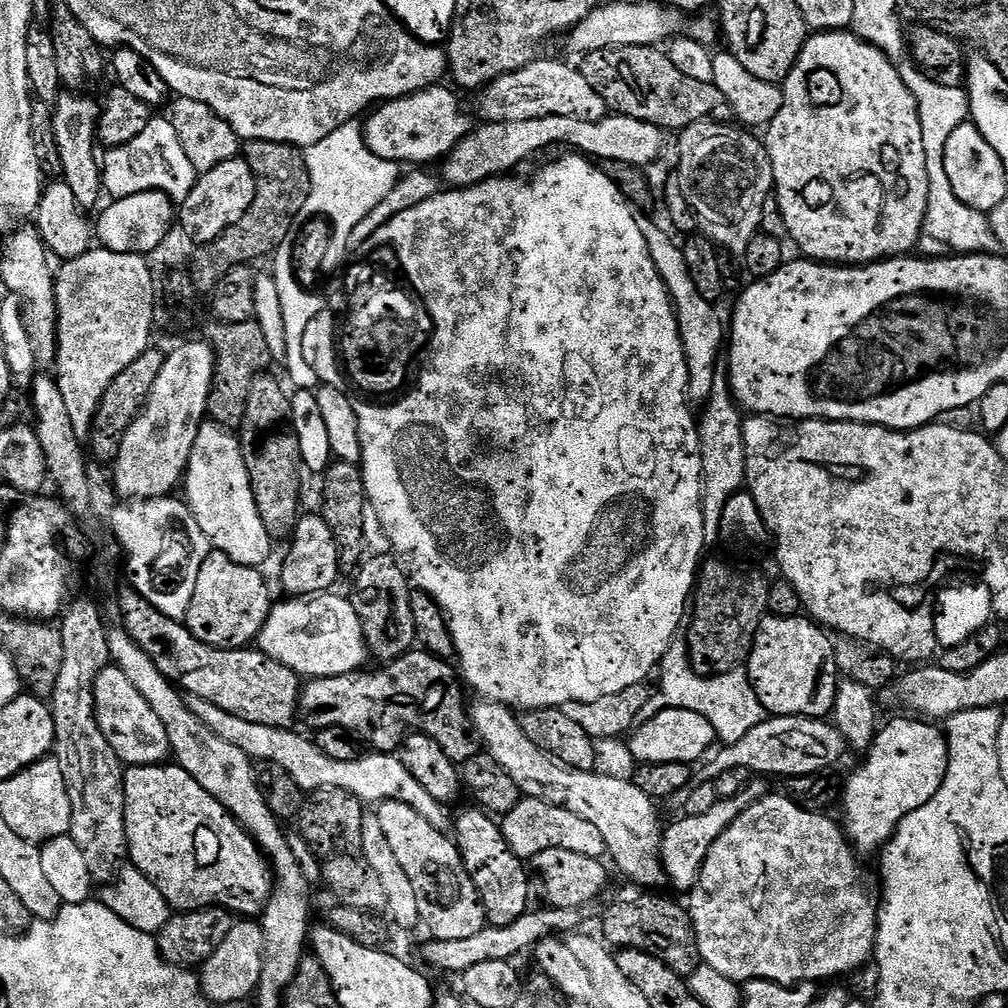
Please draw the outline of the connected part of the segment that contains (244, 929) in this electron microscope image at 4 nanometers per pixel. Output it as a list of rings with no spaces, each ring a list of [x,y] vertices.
[[[240,918],[233,923],[230,934],[226,934],[222,946],[210,954],[210,958],[199,969],[200,988],[209,1005],[226,1006],[230,1002],[247,1001],[260,985],[262,958],[264,957],[264,930],[255,919]]]

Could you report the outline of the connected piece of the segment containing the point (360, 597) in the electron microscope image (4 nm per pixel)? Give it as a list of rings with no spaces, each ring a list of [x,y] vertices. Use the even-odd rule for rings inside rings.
[[[376,556],[365,559],[362,567],[355,573],[356,589],[350,593],[354,610],[360,615],[362,630],[364,631],[365,649],[379,662],[391,662],[413,651],[416,639],[416,615],[410,576],[407,571],[396,565],[397,557]],[[409,588],[409,589],[408,589]],[[412,591],[412,592],[411,592]]]

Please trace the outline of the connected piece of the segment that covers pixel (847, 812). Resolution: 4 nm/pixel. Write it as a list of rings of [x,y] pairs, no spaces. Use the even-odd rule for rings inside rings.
[[[908,718],[912,720],[896,720],[893,724],[888,724],[879,729],[876,733],[876,739],[872,742],[872,747],[868,750],[867,754],[863,757],[864,765],[853,774],[848,780],[848,785],[845,783],[842,788],[842,805],[844,804],[844,820],[846,825],[846,835],[855,851],[861,857],[879,853],[884,845],[892,839],[895,834],[897,826],[903,822],[910,813],[918,810],[922,806],[926,806],[926,802],[930,802],[930,798],[934,798],[934,794],[938,794],[938,790],[942,786],[942,782],[946,778],[946,770],[948,769],[948,737],[943,731],[940,732],[935,723],[925,722],[920,718]]]

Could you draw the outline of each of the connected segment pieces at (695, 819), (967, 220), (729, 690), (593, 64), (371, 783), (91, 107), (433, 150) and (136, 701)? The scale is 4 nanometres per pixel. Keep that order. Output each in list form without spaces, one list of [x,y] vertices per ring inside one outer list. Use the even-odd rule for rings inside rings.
[[[749,783],[747,787],[736,793],[734,796],[726,796],[717,799],[706,814],[697,816],[684,816],[680,818],[677,824],[672,824],[663,829],[662,839],[660,841],[660,859],[664,876],[668,878],[673,888],[689,893],[696,885],[696,880],[700,873],[700,868],[706,862],[706,854],[710,854],[710,846],[718,842],[722,833],[733,824],[741,814],[755,804],[757,800],[763,800],[766,796],[766,790],[760,784]]]
[[[911,66],[903,69],[904,81],[918,102],[918,112],[922,122],[922,142],[926,150],[926,174],[928,175],[928,209],[924,219],[924,231],[927,239],[937,240],[940,244],[952,248],[956,254],[992,254],[997,251],[996,235],[992,229],[992,221],[985,213],[966,206],[954,194],[954,186],[950,186],[950,178],[946,175],[946,144],[958,126],[969,119],[968,93],[963,87],[947,88],[932,79],[919,67]]]
[[[669,650],[658,665],[660,692],[658,688],[658,694],[653,695],[651,702],[642,710],[641,721],[649,720],[651,716],[663,711],[664,708],[685,708],[690,712],[702,714],[711,722],[717,737],[721,741],[724,740],[725,745],[730,745],[746,738],[746,734],[765,719],[764,707],[758,702],[747,675],[710,676],[707,682],[700,684],[700,675],[693,670],[687,655],[683,651],[676,651]]]
[[[663,47],[607,48],[589,52],[581,60],[584,61],[579,61],[580,73],[617,116],[638,118],[665,130],[683,130],[703,120],[728,122],[733,119],[732,107],[722,98],[722,90],[712,82],[698,82],[682,74]]]
[[[232,718],[232,719],[229,719],[227,721],[227,723],[228,723],[228,732],[226,731],[226,736],[227,736],[228,740],[230,740],[232,743],[236,744],[237,747],[243,748],[244,751],[248,753],[249,757],[255,758],[257,761],[259,761],[258,759],[273,760],[273,762],[276,763],[273,765],[279,766],[281,769],[284,769],[284,770],[291,769],[290,775],[291,775],[292,779],[299,782],[301,785],[303,785],[303,787],[305,789],[316,787],[316,790],[328,790],[331,788],[336,789],[336,790],[343,790],[343,791],[355,796],[356,799],[361,802],[367,802],[367,800],[376,800],[375,802],[383,802],[385,800],[397,800],[398,802],[402,802],[403,804],[409,804],[409,806],[411,806],[413,808],[413,810],[415,810],[415,812],[418,812],[418,813],[420,813],[420,815],[427,817],[428,820],[430,820],[432,822],[439,821],[438,818],[440,816],[441,805],[439,803],[437,803],[437,801],[434,801],[430,797],[428,797],[426,792],[424,790],[422,790],[422,788],[420,786],[418,786],[416,780],[413,779],[410,772],[408,770],[406,770],[406,766],[404,765],[404,763],[402,761],[400,761],[395,755],[392,755],[392,754],[368,754],[368,755],[365,755],[363,758],[354,761],[353,764],[335,764],[332,760],[326,758],[325,756],[323,756],[323,754],[321,754],[320,752],[318,752],[316,750],[315,743],[308,742],[308,745],[306,745],[304,748],[303,742],[300,741],[298,737],[291,736],[293,734],[291,731],[284,730],[284,731],[281,731],[279,734],[277,734],[275,731],[272,731],[272,730],[264,730],[259,733],[261,736],[252,736],[248,740],[247,734],[244,732],[240,732],[240,728],[242,729],[241,721],[237,720],[235,718]],[[303,752],[304,752],[304,768],[296,768],[300,764],[300,755],[302,755]]]
[[[64,94],[61,95],[60,99],[56,101],[54,105],[54,115],[52,118],[52,125],[54,126],[54,138],[58,142],[58,154],[62,158],[62,170],[64,171],[64,175],[62,177],[63,183],[68,184],[70,186],[70,190],[72,191],[73,198],[76,199],[77,205],[81,209],[84,208],[92,208],[95,206],[96,203],[99,202],[100,196],[102,197],[102,168],[101,165],[98,163],[98,156],[96,160],[96,152],[92,149],[92,144],[95,145],[97,143],[96,138],[96,121],[100,119],[100,109],[101,105],[99,103],[95,104],[94,101],[91,100],[88,96],[80,96],[84,94]]]
[[[444,87],[424,88],[409,96],[381,103],[371,113],[373,116],[362,124],[368,149],[378,158],[392,160],[401,166],[428,166],[431,160],[443,161],[448,152],[454,150],[454,146],[474,128],[473,117],[464,113],[459,98],[455,96],[457,93],[451,87]]]
[[[109,666],[102,670],[102,674],[98,674],[94,686],[94,706],[98,726],[102,734],[106,734],[106,742],[110,742],[121,764],[150,768],[163,765],[169,759],[168,735],[162,726],[162,718],[154,714],[150,702],[138,694],[138,686],[126,678],[122,669]]]

